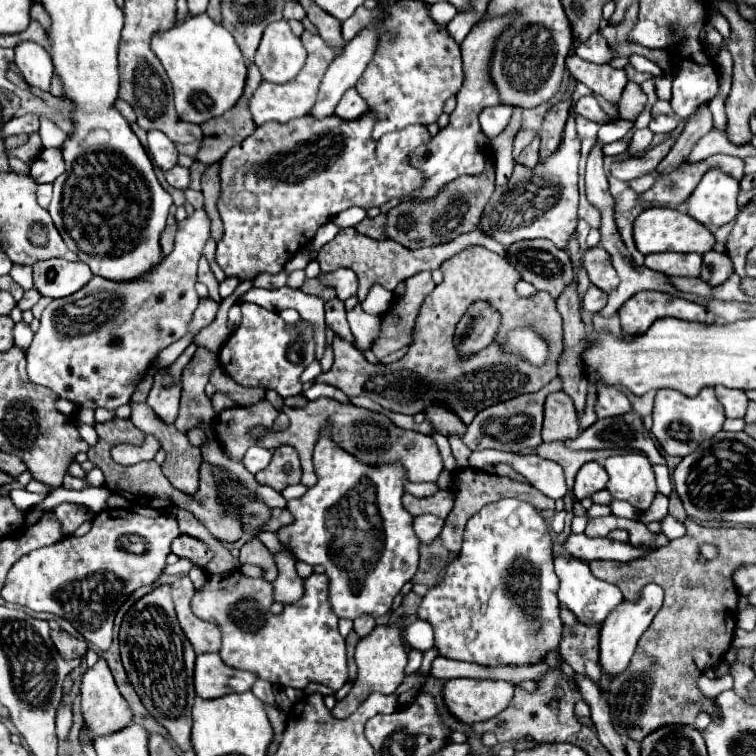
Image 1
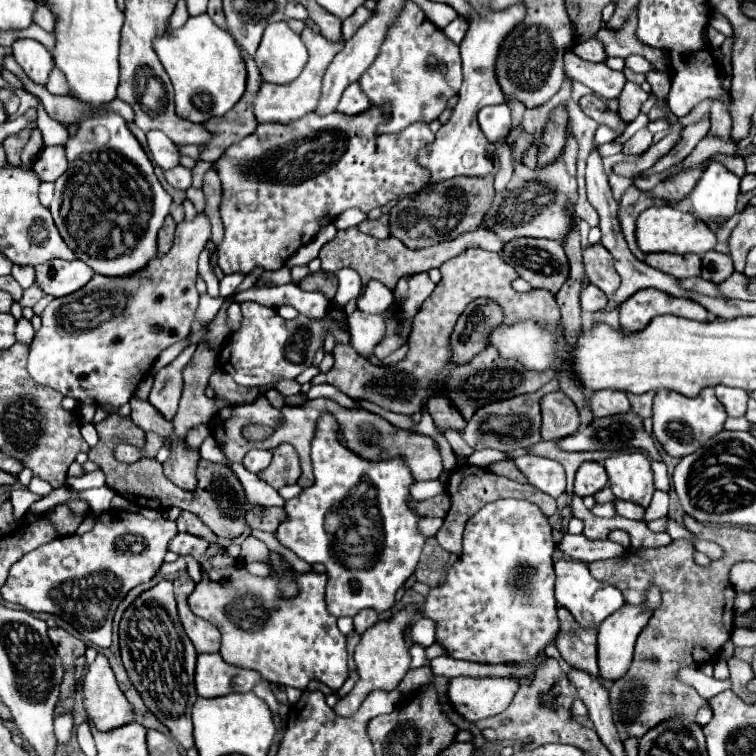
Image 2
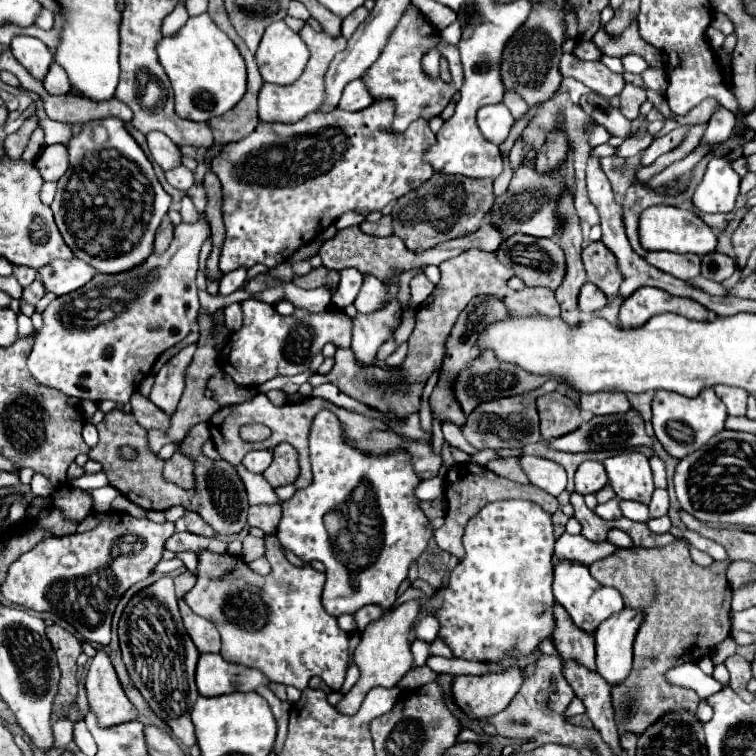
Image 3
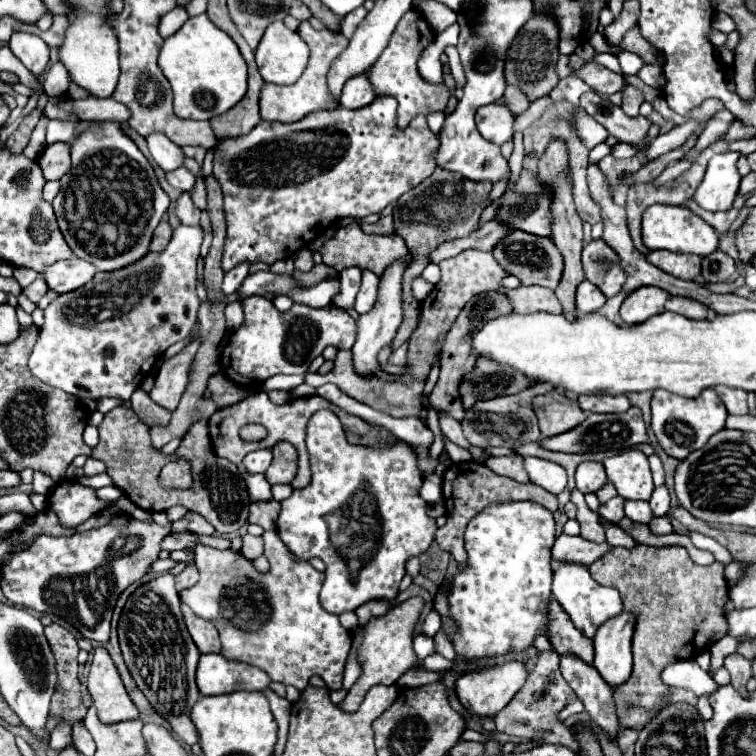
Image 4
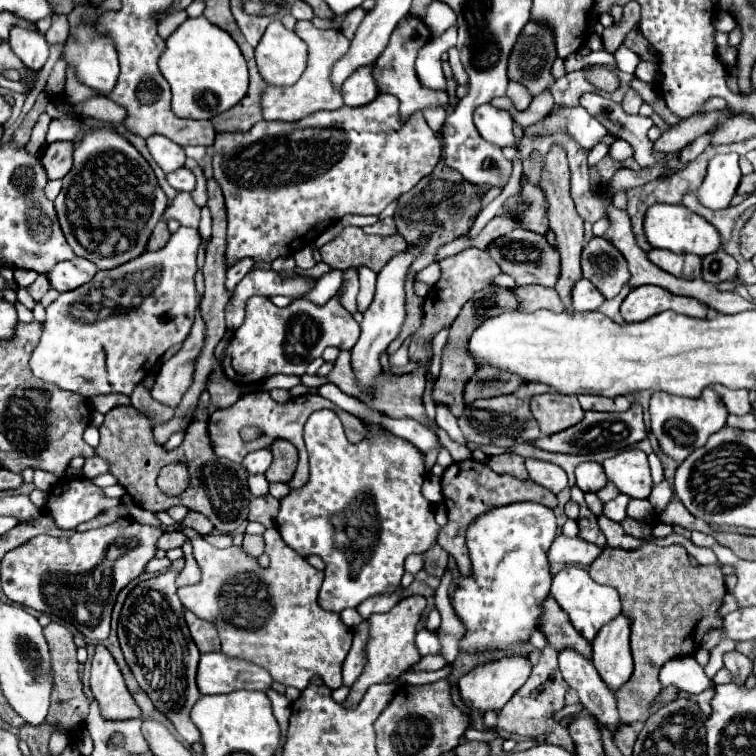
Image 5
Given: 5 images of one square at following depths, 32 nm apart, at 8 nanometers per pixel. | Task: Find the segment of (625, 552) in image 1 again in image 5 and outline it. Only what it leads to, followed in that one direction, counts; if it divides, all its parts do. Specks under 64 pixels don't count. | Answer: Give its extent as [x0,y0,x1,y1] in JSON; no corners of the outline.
[548,536,602,566]

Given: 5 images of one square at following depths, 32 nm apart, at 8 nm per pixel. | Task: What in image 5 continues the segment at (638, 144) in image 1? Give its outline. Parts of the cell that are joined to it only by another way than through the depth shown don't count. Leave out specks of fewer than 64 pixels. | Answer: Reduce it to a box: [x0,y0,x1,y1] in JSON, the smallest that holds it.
[610,138,632,162]

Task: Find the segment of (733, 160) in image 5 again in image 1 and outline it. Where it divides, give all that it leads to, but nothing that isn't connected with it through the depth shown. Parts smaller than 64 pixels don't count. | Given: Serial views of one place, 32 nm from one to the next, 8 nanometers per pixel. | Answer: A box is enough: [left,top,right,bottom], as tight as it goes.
[688,168,738,230]

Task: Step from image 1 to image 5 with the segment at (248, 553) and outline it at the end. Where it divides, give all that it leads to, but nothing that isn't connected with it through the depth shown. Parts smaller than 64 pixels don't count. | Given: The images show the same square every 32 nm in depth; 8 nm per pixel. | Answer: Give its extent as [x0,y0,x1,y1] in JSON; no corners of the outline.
[244,534,264,556]

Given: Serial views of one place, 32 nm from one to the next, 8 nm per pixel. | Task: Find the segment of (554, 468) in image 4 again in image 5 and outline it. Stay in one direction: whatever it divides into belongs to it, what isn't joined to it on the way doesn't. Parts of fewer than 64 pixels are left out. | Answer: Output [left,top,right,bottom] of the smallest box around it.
[526,458,568,494]

